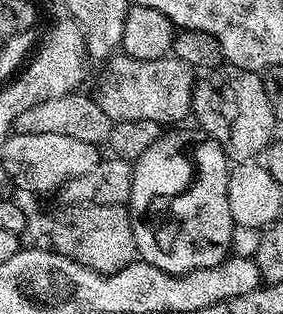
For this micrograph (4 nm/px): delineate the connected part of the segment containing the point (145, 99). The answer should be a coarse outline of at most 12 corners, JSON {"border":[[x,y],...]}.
{"border":[[175,57],[107,60],[96,103],[113,121],[180,125],[194,72]]}

